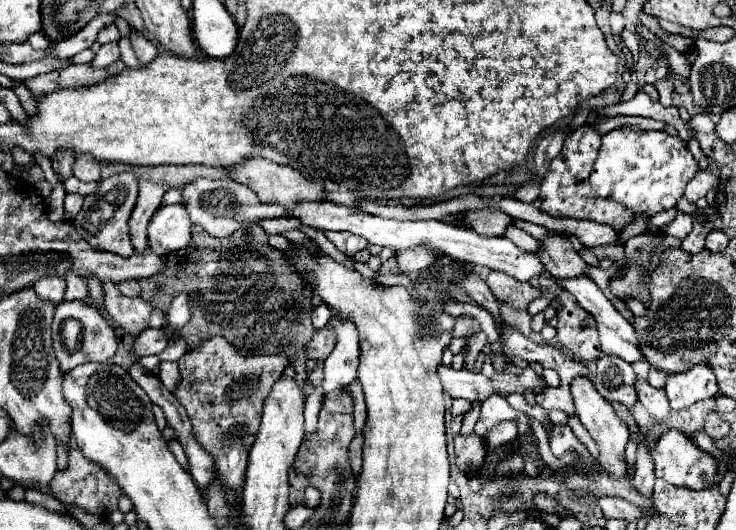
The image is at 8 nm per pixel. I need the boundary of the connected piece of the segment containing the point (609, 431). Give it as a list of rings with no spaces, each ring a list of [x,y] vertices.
[[[575,378],[571,382],[571,396],[573,396],[573,404],[575,404],[575,414],[581,420],[581,424],[587,428],[587,432],[591,434],[591,438],[595,440],[597,448],[599,448],[599,464],[601,468],[613,478],[613,480],[621,480],[627,478],[627,466],[625,466],[625,446],[629,440],[629,426],[617,416],[617,412],[613,410],[613,406],[603,400],[603,396],[599,396],[599,392],[595,390],[591,380],[585,378]]]

